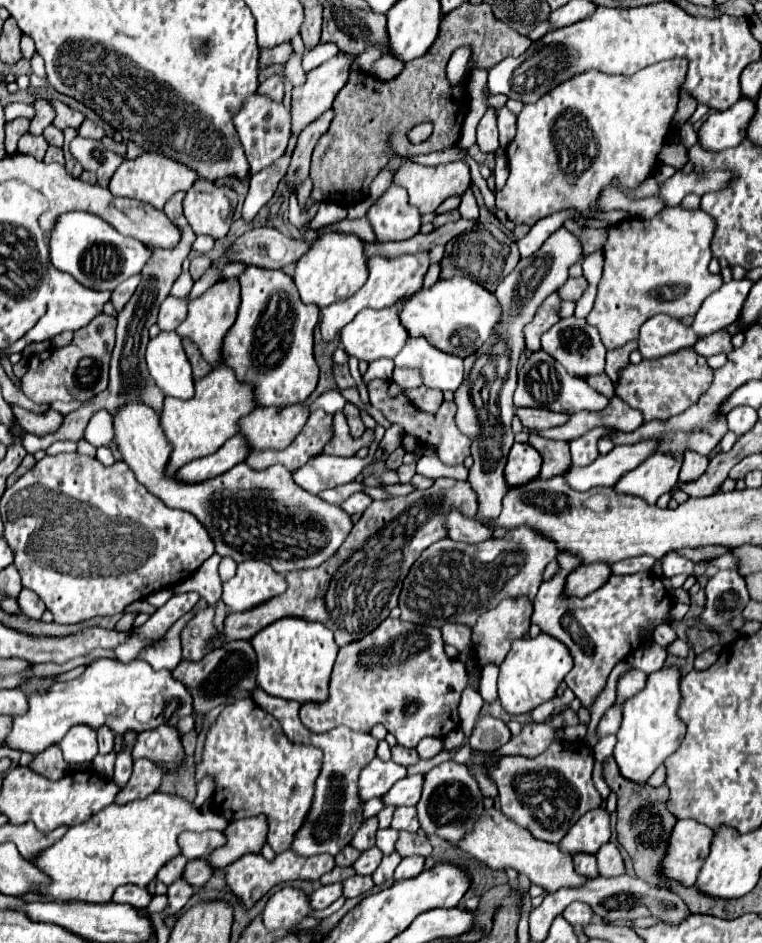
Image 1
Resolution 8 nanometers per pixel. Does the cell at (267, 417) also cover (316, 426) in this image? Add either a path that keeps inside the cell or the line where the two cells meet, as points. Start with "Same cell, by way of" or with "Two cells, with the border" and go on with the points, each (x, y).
Two cells, with the border (249, 453), (262, 453), (263, 451), (287, 448), (306, 425), (311, 412)

